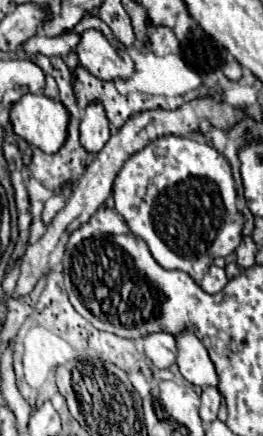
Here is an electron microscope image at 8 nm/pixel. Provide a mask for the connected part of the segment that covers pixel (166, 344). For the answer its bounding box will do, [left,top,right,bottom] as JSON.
[144,333,176,369]

